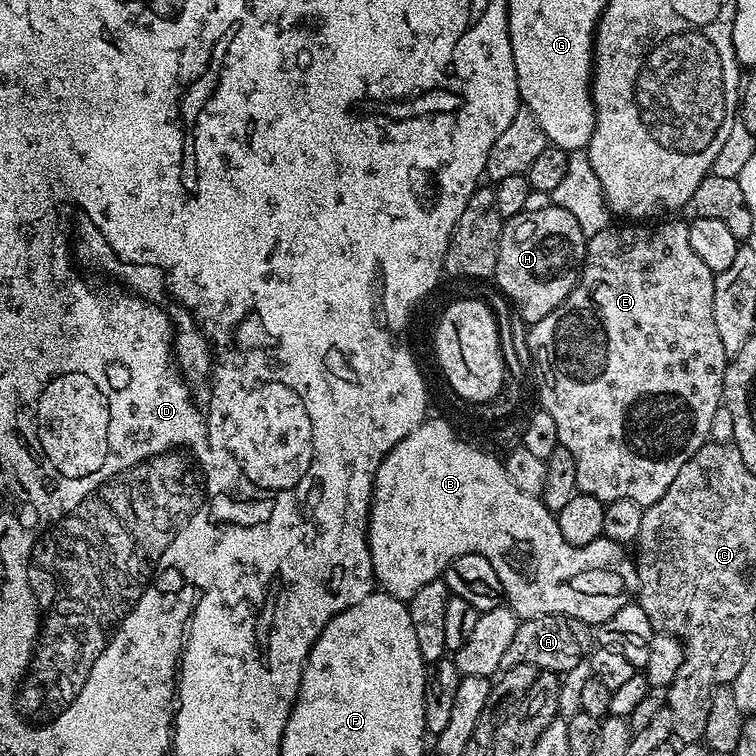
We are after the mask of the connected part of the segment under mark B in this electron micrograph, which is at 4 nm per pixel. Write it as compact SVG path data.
M428 424L428 428L420 428L420 432L416 432L416 436L408 436L408 440L402 441L400 448L384 453L382 462L376 467L372 511L368 513L368 545L370 546L372 575L375 583L394 598L405 602L412 600L414 594L418 594L418 590L422 590L422 586L426 586L426 582L441 579L445 567L454 558L471 552L482 554L482 558L486 558L490 562L490 566L494 566L494 570L498 570L498 582L502 582L504 587L507 607L511 608L520 620L533 620L539 616L566 615L574 620L581 620L583 624L589 626L595 625L594 622L597 620L597 625L602 626L609 620L613 612L622 610L622 606L633 603L634 597L637 595L636 562L629 553L628 556L624 553L627 552L625 545L616 544L612 540L603 538L590 542L586 546L574 546L570 542L566 542L566 538L562 538L562 530L558 530L558 522L554 513L545 506L539 496L522 494L522 490L518 490L518 486L514 486L514 482L510 482L510 474L496 468L496 464L492 464L492 460L488 460L488 456L480 456L480 452L472 452L472 448L468 448L468 444L460 444L460 440L456 440L456 436L452 436L452 432L448 432L448 428L444 428L444 424Z

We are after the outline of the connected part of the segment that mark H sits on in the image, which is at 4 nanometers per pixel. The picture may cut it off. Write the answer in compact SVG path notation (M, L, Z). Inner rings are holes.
M549 203L548 208L535 208L529 207L523 212L519 212L516 216L507 217L503 221L500 230L500 241L498 242L498 250L496 251L496 270L494 273L494 281L496 280L495 287L499 289L504 296L507 297L508 303L514 309L515 315L521 316L525 325L531 326L534 322L538 322L542 318L546 318L546 314L550 314L550 310L554 310L559 304L570 294L570 290L574 290L578 273L582 267L582 261L586 255L586 237L582 234L582 226L578 226L578 221L572 217L567 210L562 210L557 204Z

